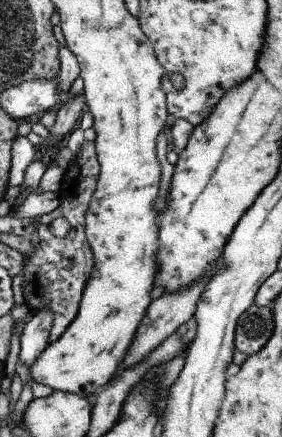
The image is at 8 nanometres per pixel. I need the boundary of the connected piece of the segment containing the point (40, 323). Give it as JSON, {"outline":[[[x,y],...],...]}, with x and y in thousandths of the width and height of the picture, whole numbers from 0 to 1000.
{"outline":[[[149,705],[149,709],[117,716],[110,725],[92,741],[78,744],[60,817],[99,844],[170,787],[184,714],[170,705]]]}

